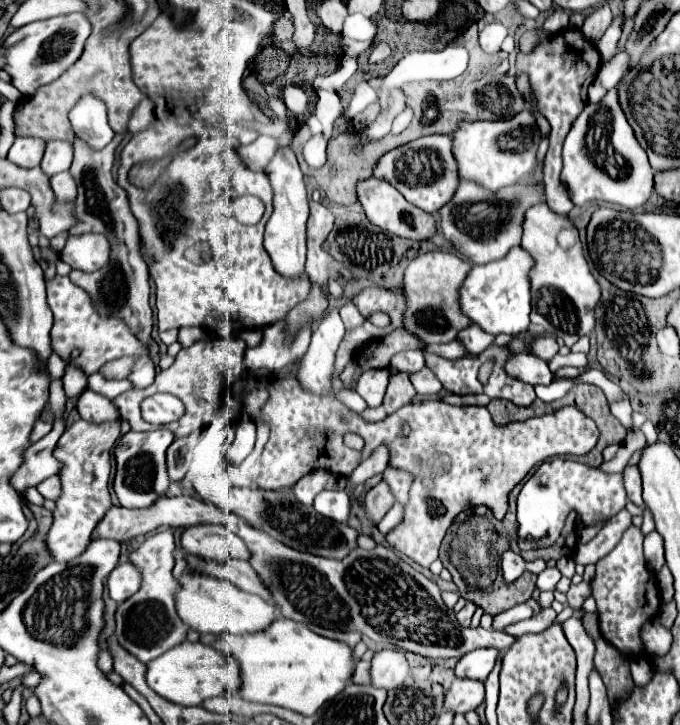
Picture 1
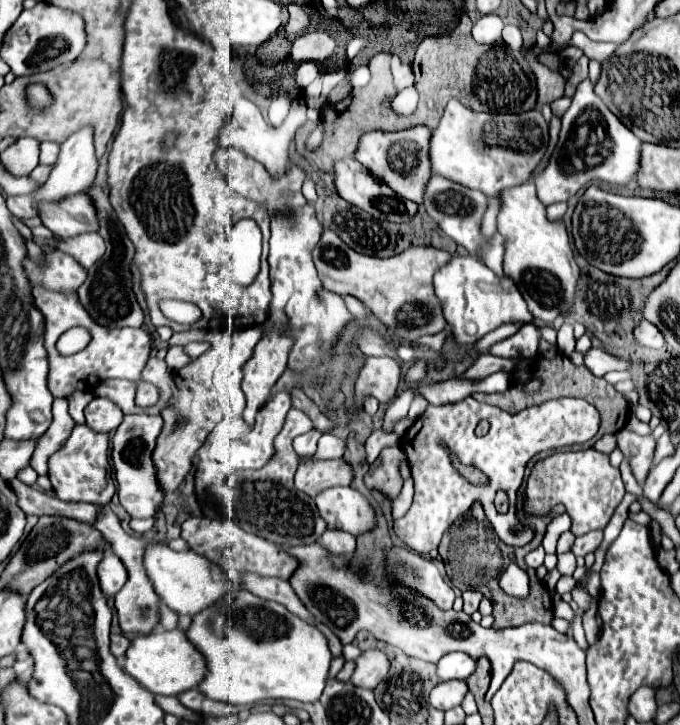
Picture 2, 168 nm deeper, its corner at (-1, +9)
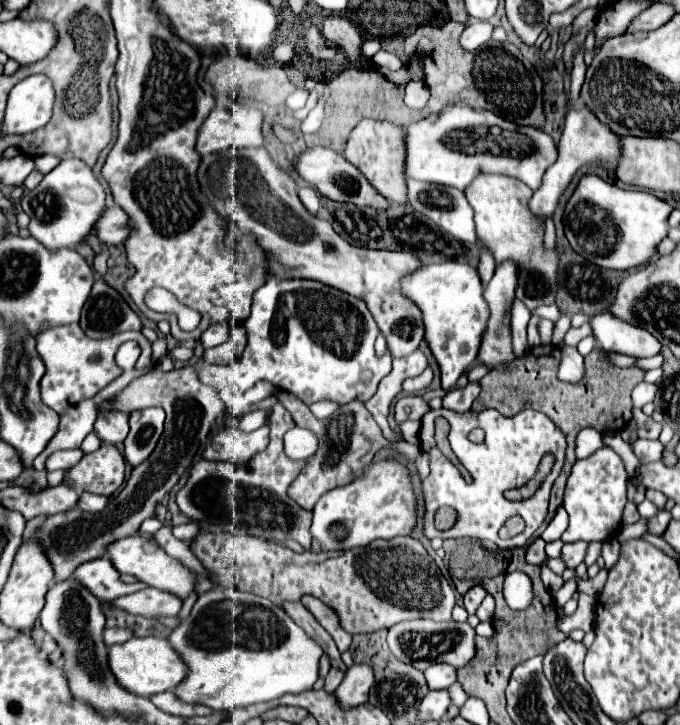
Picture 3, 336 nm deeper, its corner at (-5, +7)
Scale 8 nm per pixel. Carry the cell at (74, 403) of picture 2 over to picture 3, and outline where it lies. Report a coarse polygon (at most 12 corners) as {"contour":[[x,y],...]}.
{"contour":[[92,431],[80,448],[84,453],[97,450],[102,441]]}

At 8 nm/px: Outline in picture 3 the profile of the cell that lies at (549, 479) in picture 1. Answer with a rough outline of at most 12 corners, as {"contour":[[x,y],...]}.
{"contour":[[603,446],[577,460],[565,488],[563,542],[611,538],[629,472]]}

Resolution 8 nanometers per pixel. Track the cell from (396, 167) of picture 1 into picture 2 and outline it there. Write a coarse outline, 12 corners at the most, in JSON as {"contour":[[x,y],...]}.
{"contour":[[431,128],[363,134],[355,160],[423,204]]}

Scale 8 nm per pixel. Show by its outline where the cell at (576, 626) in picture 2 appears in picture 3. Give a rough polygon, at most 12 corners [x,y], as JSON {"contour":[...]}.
{"contour":[[602,542],[589,543],[584,560],[587,567],[601,555]]}

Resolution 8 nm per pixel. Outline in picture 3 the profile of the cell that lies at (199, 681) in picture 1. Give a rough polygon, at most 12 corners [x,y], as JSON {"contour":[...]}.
{"contour":[[165,638],[109,646],[109,668],[135,696],[173,690],[185,664]]}

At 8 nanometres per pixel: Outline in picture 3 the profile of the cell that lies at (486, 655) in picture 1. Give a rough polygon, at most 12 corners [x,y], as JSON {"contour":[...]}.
{"contour":[[433,664],[425,674],[429,690],[445,690],[457,680],[449,664]]}

